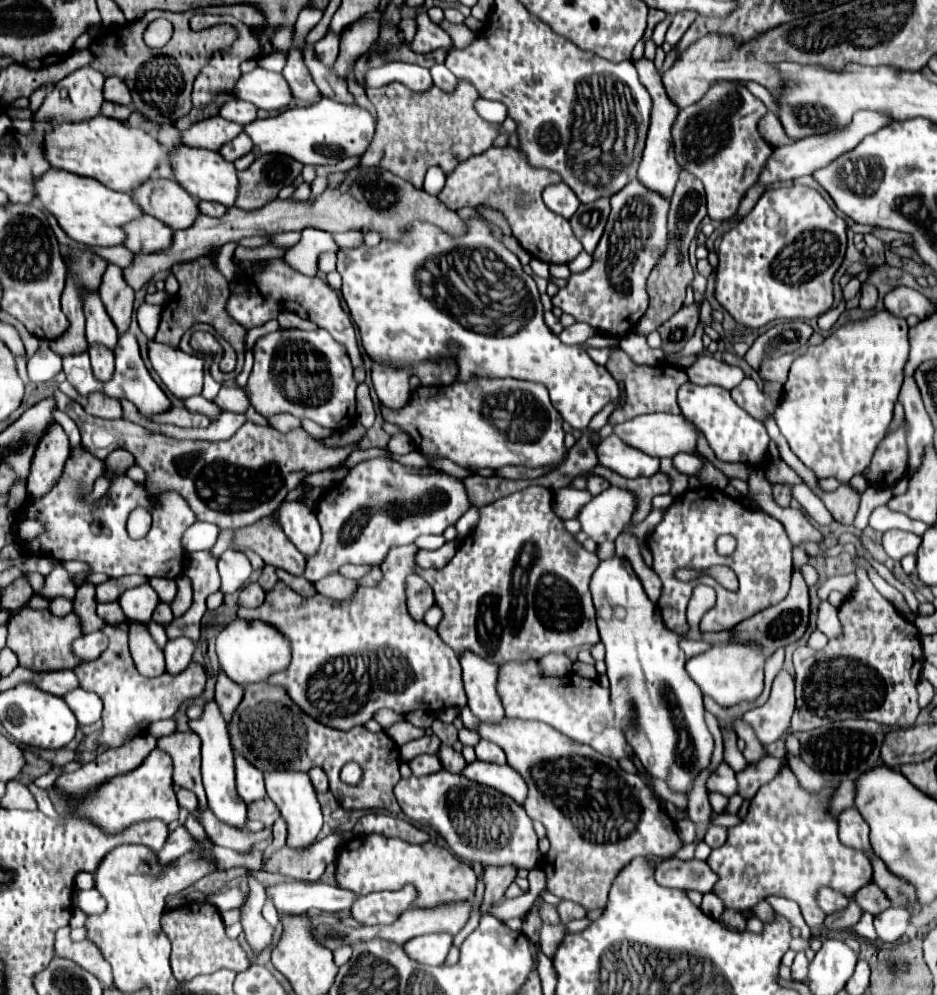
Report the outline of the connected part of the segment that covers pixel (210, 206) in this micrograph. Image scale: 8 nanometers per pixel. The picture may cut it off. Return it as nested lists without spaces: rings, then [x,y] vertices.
[[[200,202],[200,212],[206,214],[206,216],[212,216],[212,218],[220,218],[226,214],[226,206],[218,204],[218,202]]]

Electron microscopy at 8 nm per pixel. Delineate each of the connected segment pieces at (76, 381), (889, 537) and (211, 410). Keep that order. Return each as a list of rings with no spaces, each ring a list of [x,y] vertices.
[[[86,352],[66,354],[66,358],[62,358],[62,362],[64,362],[66,380],[70,380],[70,384],[74,384],[78,392],[84,392],[84,394],[98,392],[98,382],[92,380],[90,358]]]
[[[888,530],[882,538],[882,546],[892,560],[900,562],[904,556],[916,554],[920,546],[920,536],[904,532],[904,530]]]
[[[190,396],[190,398],[186,398],[184,406],[186,406],[188,412],[202,412],[202,414],[210,416],[212,420],[216,420],[220,416],[220,408],[214,402],[202,398],[202,396]]]

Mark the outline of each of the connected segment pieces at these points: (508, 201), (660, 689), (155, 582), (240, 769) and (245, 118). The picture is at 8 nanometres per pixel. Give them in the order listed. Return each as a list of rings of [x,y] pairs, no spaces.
[[[490,148],[484,154],[458,164],[456,170],[446,178],[446,186],[438,194],[438,198],[450,210],[458,210],[464,206],[478,208],[482,204],[486,208],[502,212],[510,224],[514,238],[532,258],[548,264],[568,264],[582,252],[582,244],[574,236],[570,222],[550,212],[542,202],[542,190],[548,184],[558,182],[562,182],[562,178],[556,172],[530,166],[526,154],[520,148]]]
[[[618,554],[600,560],[590,582],[590,592],[594,598],[600,640],[606,646],[606,674],[610,680],[610,702],[614,716],[616,720],[622,720],[622,732],[634,754],[640,758],[644,770],[650,776],[664,780],[672,792],[688,794],[692,790],[692,782],[710,764],[714,752],[714,736],[710,734],[704,720],[702,692],[684,670],[686,656],[678,646],[680,636],[672,630],[666,630],[658,614],[658,606],[652,604],[646,596],[630,562]]]
[[[152,578],[150,584],[152,584],[152,588],[156,590],[156,594],[160,596],[162,602],[172,602],[174,600],[176,584],[172,584],[172,580],[168,580],[168,578]]]
[[[234,750],[234,762],[236,762],[236,790],[238,796],[250,804],[254,800],[260,800],[266,796],[262,770],[258,770],[252,762],[246,760],[244,754]]]
[[[230,98],[222,110],[220,110],[220,116],[230,120],[230,122],[236,122],[240,126],[246,126],[248,122],[254,122],[256,120],[256,106],[250,104],[250,102],[244,102],[244,100],[238,100],[238,98]]]

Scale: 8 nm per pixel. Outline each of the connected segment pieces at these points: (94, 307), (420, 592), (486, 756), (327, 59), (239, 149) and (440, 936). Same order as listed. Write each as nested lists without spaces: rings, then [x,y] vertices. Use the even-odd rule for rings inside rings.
[[[86,294],[84,312],[86,312],[86,340],[88,340],[88,344],[90,346],[102,344],[102,346],[114,350],[116,342],[118,342],[118,330],[112,324],[110,316],[106,314],[98,294]]]
[[[408,576],[406,584],[406,596],[408,596],[408,612],[414,620],[422,622],[424,614],[434,606],[434,594],[426,580],[420,576]]]
[[[480,740],[480,742],[474,746],[474,750],[476,750],[476,756],[478,756],[480,760],[486,760],[486,762],[496,762],[496,764],[506,762],[504,750],[502,750],[498,744],[490,742],[490,740]]]
[[[326,34],[322,40],[314,44],[314,54],[320,58],[322,64],[332,66],[338,54],[338,36],[336,34]]]
[[[240,132],[234,140],[226,142],[226,144],[220,148],[220,154],[222,154],[226,160],[230,160],[230,162],[234,162],[236,158],[240,158],[240,156],[244,156],[244,154],[248,154],[248,152],[252,152],[252,140],[250,140],[250,136],[246,136],[244,132]]]
[[[436,932],[408,940],[404,944],[404,950],[410,958],[416,958],[416,962],[438,966],[444,964],[450,946],[452,946],[452,936],[446,932]]]

